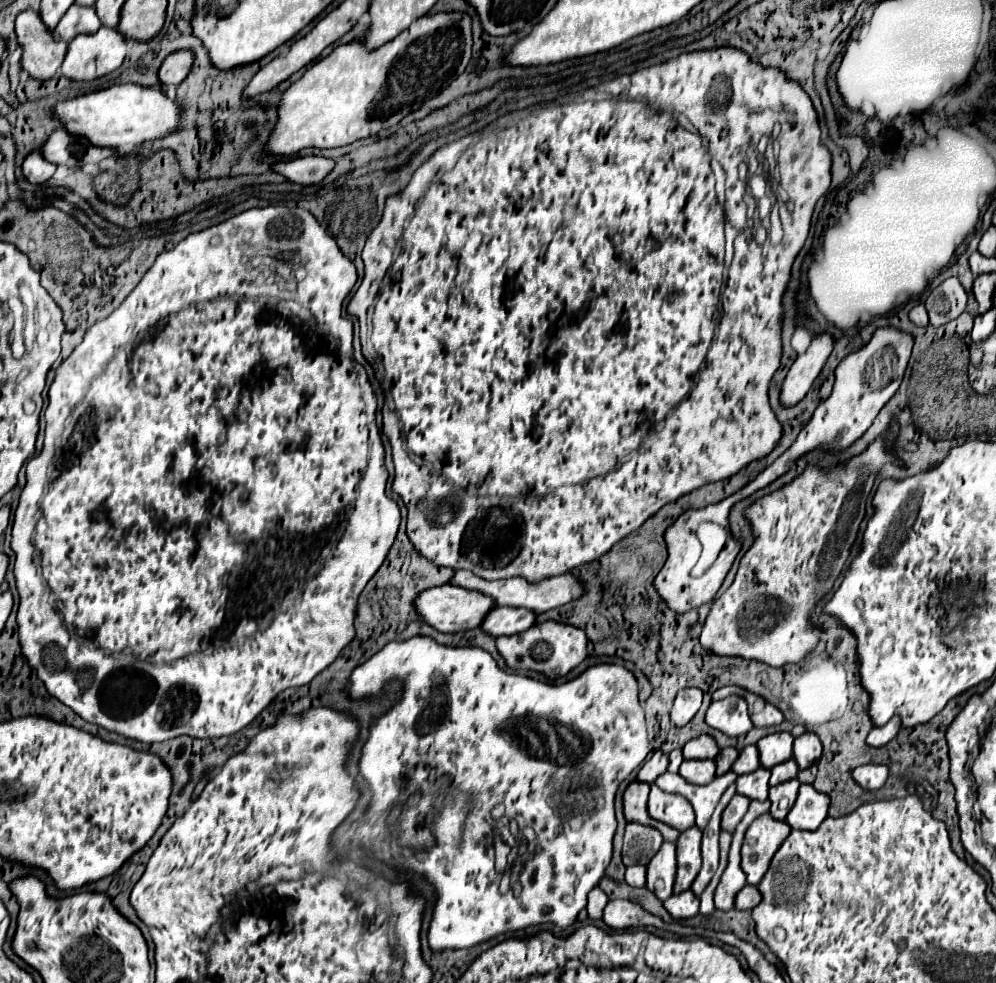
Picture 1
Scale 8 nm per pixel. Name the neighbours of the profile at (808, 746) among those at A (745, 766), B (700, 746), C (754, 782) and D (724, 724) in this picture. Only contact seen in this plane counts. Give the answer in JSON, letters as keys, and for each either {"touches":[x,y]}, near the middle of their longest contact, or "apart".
{"A":"apart","B":"apart","C":"apart","D":"apart"}

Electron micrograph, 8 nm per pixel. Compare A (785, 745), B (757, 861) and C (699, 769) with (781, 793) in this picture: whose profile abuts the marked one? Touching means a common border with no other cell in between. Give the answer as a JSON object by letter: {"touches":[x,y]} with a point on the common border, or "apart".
{"A":"apart","B":{"touches":[775,817]},"C":"apart"}

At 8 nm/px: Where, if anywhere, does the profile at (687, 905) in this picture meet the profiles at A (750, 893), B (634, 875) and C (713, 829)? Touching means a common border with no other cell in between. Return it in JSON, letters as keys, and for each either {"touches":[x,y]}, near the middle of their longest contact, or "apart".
{"A":"apart","B":"apart","C":{"touches":[694,893]}}

